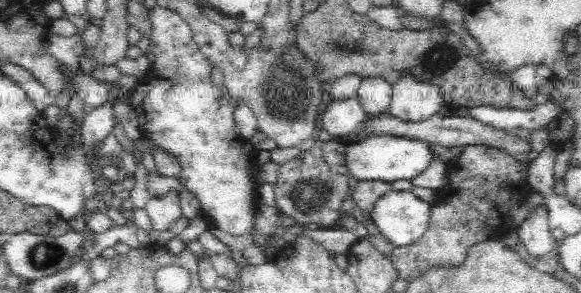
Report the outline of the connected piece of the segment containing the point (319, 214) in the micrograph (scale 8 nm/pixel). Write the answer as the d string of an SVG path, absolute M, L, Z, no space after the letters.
M339 139L327 142L315 140L313 148L280 166L275 202L279 210L296 221L296 229L317 223L321 229L332 228L342 215L342 201L352 191L349 187L351 173L346 165L347 146Z

